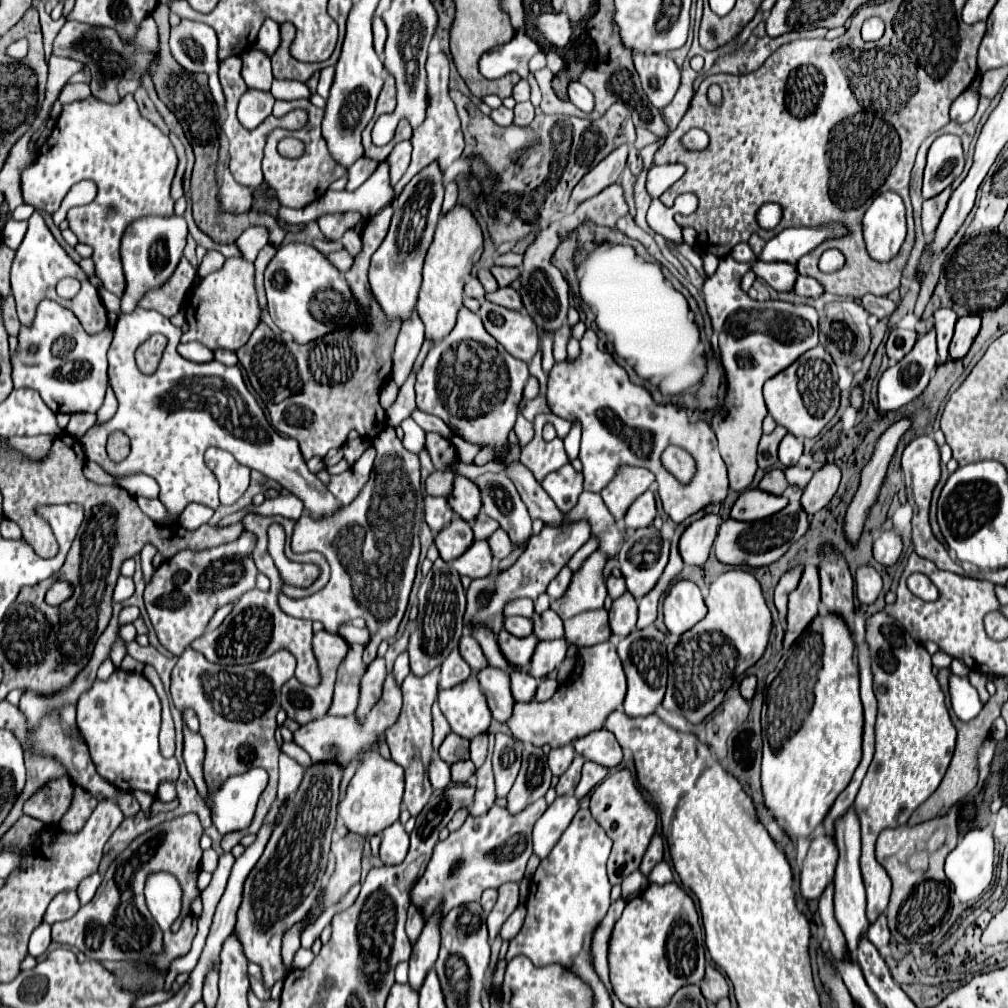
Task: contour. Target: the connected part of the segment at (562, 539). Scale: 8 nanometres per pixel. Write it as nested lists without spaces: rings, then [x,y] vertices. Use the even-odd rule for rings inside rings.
[[[567,513],[565,521],[561,525],[545,525],[539,535],[533,535],[529,539],[527,549],[521,553],[521,557],[503,573],[495,577],[485,577],[485,579],[475,579],[471,587],[467,589],[467,613],[465,613],[465,623],[479,621],[489,625],[495,635],[501,629],[501,617],[503,617],[503,605],[509,599],[517,597],[529,597],[535,599],[541,593],[545,593],[549,581],[561,571],[563,565],[573,557],[573,553],[589,539],[589,521],[579,521],[577,525],[569,525]]]

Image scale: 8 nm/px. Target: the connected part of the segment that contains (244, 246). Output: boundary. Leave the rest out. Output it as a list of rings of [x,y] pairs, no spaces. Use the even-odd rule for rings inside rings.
[[[249,227],[247,231],[241,233],[237,239],[237,247],[241,249],[243,257],[247,261],[255,261],[257,253],[269,243],[269,229],[265,227]]]

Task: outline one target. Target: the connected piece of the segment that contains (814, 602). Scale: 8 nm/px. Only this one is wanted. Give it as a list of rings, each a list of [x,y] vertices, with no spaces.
[[[805,565],[801,581],[793,593],[789,593],[789,613],[787,613],[787,631],[785,645],[797,641],[797,637],[807,629],[809,621],[817,617],[821,603],[819,591],[819,575],[817,565]]]

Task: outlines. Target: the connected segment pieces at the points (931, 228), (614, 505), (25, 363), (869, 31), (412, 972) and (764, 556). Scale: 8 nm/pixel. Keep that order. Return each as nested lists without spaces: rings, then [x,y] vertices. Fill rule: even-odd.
[[[947,187],[947,189],[941,191],[937,197],[923,201],[923,215],[921,215],[921,219],[923,219],[923,233],[925,233],[927,239],[935,233],[937,221],[941,219],[941,213],[945,211],[945,205],[947,205],[947,201],[949,201],[949,197],[951,197],[951,191],[953,191],[953,189]]]
[[[623,467],[615,475],[615,479],[601,491],[601,497],[607,509],[621,521],[629,509],[629,505],[645,493],[655,483],[653,473],[643,467]]]
[[[41,301],[37,307],[37,317],[31,327],[21,327],[19,333],[19,351],[11,357],[13,363],[13,383],[15,387],[31,387],[37,389],[45,401],[45,405],[53,411],[61,413],[97,413],[103,405],[105,389],[107,389],[107,351],[113,341],[113,329],[107,327],[97,335],[85,333],[79,319],[73,311],[65,309],[55,301]],[[29,345],[37,345],[37,353],[25,351]]]
[[[871,17],[863,23],[861,36],[864,41],[877,41],[883,37],[883,21],[879,17]]]
[[[433,915],[425,923],[413,947],[413,955],[409,959],[409,985],[413,991],[421,989],[429,969],[433,969],[437,961],[437,953],[439,953],[439,915]]]
[[[791,501],[785,509],[761,521],[743,523],[743,521],[727,519],[719,527],[715,539],[715,553],[721,563],[729,563],[729,565],[749,565],[749,567],[771,565],[777,559],[781,559],[787,553],[787,549],[809,531],[809,525],[811,525],[809,515],[805,513],[805,509],[801,509],[799,501]]]

